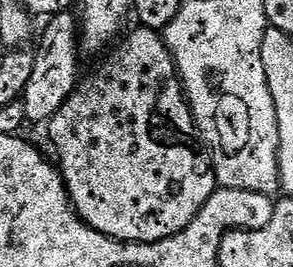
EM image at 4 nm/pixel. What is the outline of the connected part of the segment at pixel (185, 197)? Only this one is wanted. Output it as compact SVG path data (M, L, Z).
M138 26L135 29L135 32L128 33L129 31L127 31L109 49L111 52L108 53L109 51L107 51L101 57L103 60L99 62L98 69L95 72L90 72L87 76L85 73L79 79L78 87L75 88L73 94L66 99L64 106L60 106L60 110L56 110L56 114L48 121L48 129L50 128L50 140L54 143L54 152L58 155L56 167L62 174L62 181L66 184L66 192L70 195L70 203L73 204L75 212L83 222L92 230L110 236L114 240L124 240L136 244L151 244L157 240L168 238L191 224L200 214L204 202L208 202L208 198L212 198L212 194L219 187L219 183L214 173L214 161L209 151L204 150L203 145L200 143L194 116L190 113L190 104L186 101L186 93L183 92L182 82L178 79L178 67L174 65L174 59L168 50L165 39L159 33L147 28Z

